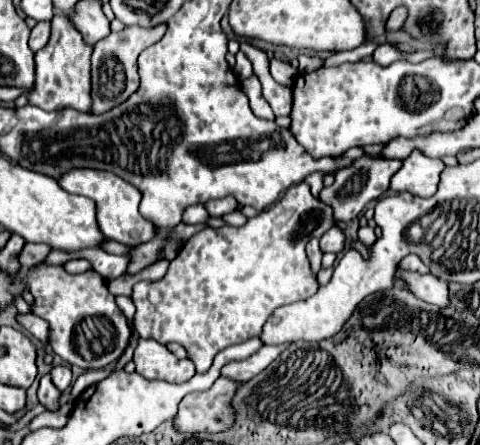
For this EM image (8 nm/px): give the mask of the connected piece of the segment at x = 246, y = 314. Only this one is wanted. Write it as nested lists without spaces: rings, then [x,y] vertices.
[[[306,182],[290,186],[286,194],[260,216],[250,218],[246,226],[234,228],[224,226],[218,230],[204,228],[194,234],[186,246],[180,250],[178,258],[170,262],[168,272],[162,280],[156,282],[138,282],[132,288],[132,302],[136,307],[133,317],[134,328],[140,338],[152,338],[160,344],[178,342],[182,344],[192,362],[196,364],[196,372],[206,372],[214,360],[214,356],[232,344],[246,342],[262,332],[268,316],[284,304],[292,304],[298,300],[306,300],[316,294],[320,284],[316,274],[310,268],[306,258],[306,242],[310,238],[320,238],[326,230],[332,228],[332,208],[322,204],[318,198],[310,194],[310,186]]]

